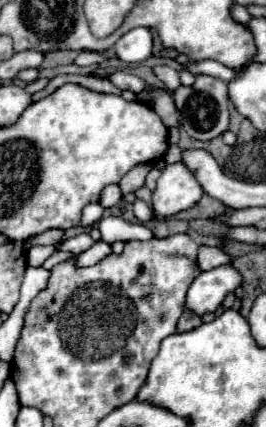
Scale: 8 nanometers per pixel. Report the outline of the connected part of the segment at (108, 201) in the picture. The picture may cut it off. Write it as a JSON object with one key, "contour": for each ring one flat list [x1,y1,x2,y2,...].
{"contour":[[107,185,107,187,101,191,99,203,101,203,103,207,113,207,121,197,123,197,123,195,121,195,119,185]]}

